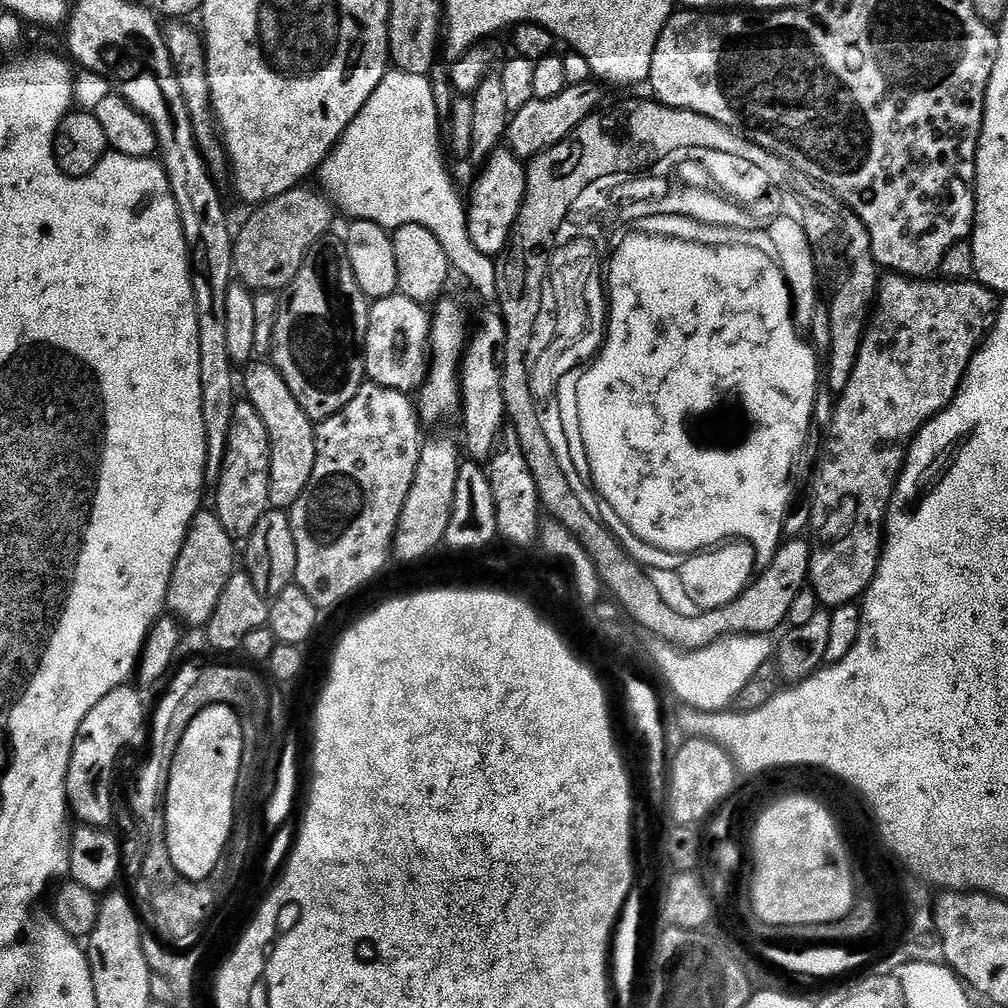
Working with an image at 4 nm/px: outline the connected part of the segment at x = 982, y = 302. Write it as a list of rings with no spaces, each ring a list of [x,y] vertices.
[[[888,274],[885,277],[885,280],[883,277],[879,281],[878,291],[874,297],[874,311],[864,329],[864,338],[860,341],[860,349],[856,354],[856,365],[846,382],[844,391],[839,393],[838,402],[840,403],[840,412],[869,413],[870,426],[880,424],[880,432],[884,432],[884,436],[901,436],[901,434],[909,432],[909,429],[920,424],[920,420],[924,420],[929,412],[935,412],[936,408],[944,404],[944,400],[952,395],[952,388],[955,388],[956,377],[960,375],[963,359],[967,359],[968,352],[973,350],[974,347],[982,344],[986,333],[989,331],[990,321],[997,315],[998,296],[991,288],[984,287],[983,284],[972,278],[957,279],[953,282],[948,278],[909,278],[899,274]]]

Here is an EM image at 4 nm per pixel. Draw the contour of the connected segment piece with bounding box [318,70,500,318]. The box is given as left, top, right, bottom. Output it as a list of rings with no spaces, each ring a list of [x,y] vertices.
[[[389,70],[385,72],[380,85],[370,94],[370,98],[362,106],[359,114],[350,122],[350,126],[344,135],[340,137],[339,144],[336,145],[334,151],[320,164],[318,168],[318,177],[324,183],[327,199],[331,201],[337,208],[340,207],[342,211],[348,215],[348,218],[355,218],[358,220],[369,220],[375,224],[381,224],[385,230],[395,230],[401,228],[404,224],[417,224],[426,230],[430,230],[430,234],[434,234],[434,238],[438,238],[438,242],[442,246],[442,250],[448,256],[449,265],[454,266],[469,280],[470,283],[476,287],[476,292],[480,295],[480,300],[484,303],[483,315],[488,318],[495,317],[500,311],[498,291],[495,290],[495,259],[491,255],[484,255],[475,248],[474,242],[468,234],[469,213],[466,211],[465,201],[460,201],[460,196],[456,193],[456,188],[452,185],[452,180],[448,177],[448,172],[444,169],[444,154],[440,150],[440,112],[436,109],[436,96],[432,93],[432,84],[427,75],[415,76],[414,73],[408,73],[401,70]]]

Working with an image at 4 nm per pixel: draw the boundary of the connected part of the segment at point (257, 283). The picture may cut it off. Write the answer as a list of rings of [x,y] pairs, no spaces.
[[[297,186],[264,201],[251,211],[250,218],[240,232],[237,231],[233,241],[233,273],[249,291],[276,292],[278,288],[289,287],[301,273],[302,254],[312,240],[318,239],[327,230],[331,207],[325,197],[320,198],[307,188]]]

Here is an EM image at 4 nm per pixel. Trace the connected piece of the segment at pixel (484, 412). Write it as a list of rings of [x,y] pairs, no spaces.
[[[481,319],[480,329],[471,333],[460,361],[460,398],[462,401],[462,413],[464,412],[464,436],[468,439],[468,452],[476,460],[487,461],[497,444],[500,431],[506,424],[504,407],[503,382],[501,380],[502,369],[502,345],[505,340],[505,327],[503,323],[493,322],[491,319]]]

